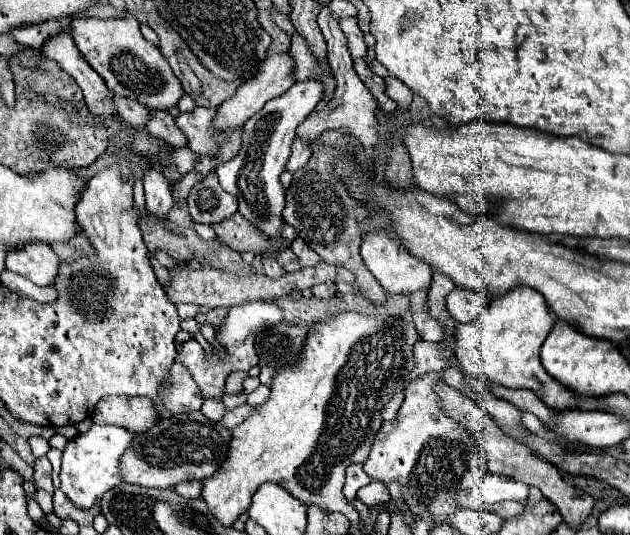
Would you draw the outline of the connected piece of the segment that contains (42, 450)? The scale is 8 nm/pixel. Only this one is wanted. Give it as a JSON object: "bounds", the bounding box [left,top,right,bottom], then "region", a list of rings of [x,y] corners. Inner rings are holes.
{"bounds":[29,436,49,458],"region":[[[41,436],[29,438],[29,444],[31,444],[31,450],[33,450],[35,458],[41,458],[41,456],[45,456],[49,452],[49,442],[45,438],[41,438]]]}

